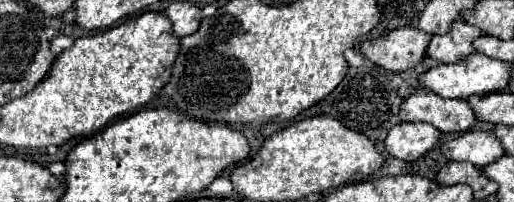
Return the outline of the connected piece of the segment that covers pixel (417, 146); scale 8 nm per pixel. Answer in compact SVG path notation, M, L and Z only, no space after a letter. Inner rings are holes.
M400 123L386 137L386 151L404 161L416 161L420 155L438 147L442 133L430 123Z

